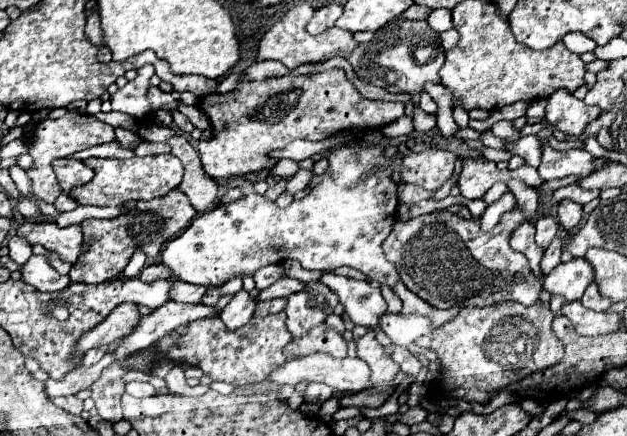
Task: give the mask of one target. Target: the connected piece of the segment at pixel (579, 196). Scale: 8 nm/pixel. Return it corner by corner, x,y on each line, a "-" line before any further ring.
577,185
561,187
561,189
557,189
557,191
551,195
551,199
553,199
555,205
559,205
563,199
571,199
571,201
575,201
575,203
585,205
585,203
589,203
589,201
595,199
595,197
599,197
599,191
585,191
585,189
577,187

